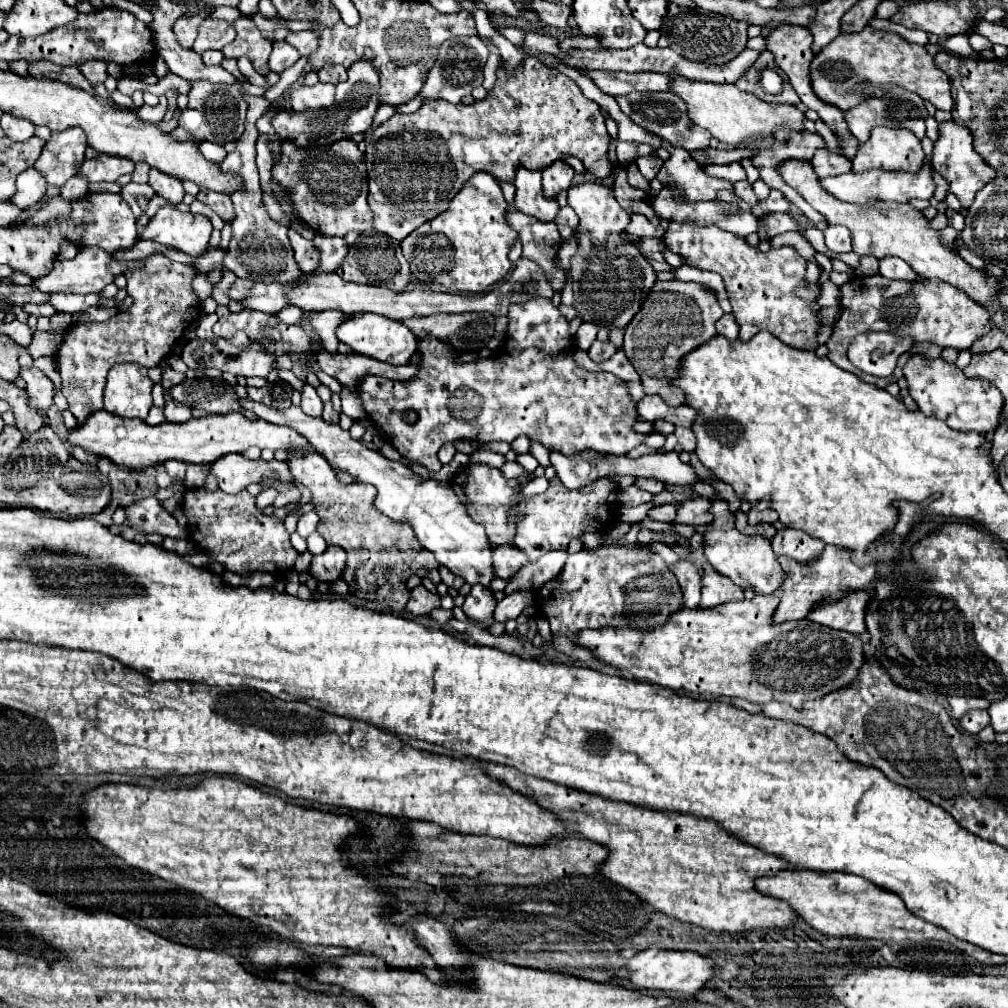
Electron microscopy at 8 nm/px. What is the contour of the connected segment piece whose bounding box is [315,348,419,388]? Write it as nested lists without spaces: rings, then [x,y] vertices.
[[[319,350],[315,354],[319,368],[333,376],[335,380],[339,380],[343,386],[355,388],[357,382],[367,376],[367,374],[375,374],[375,376],[385,376],[385,378],[393,378],[393,380],[401,380],[407,382],[411,378],[415,378],[415,374],[419,372],[419,366],[413,364],[405,364],[405,366],[391,366],[387,362],[379,362],[375,358],[367,358],[363,354],[327,354],[327,350]]]

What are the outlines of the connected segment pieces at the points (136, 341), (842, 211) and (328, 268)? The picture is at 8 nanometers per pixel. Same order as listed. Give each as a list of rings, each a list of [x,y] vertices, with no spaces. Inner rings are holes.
[[[153,254],[145,258],[143,270],[129,270],[125,274],[127,294],[133,298],[127,310],[117,312],[111,320],[101,324],[71,324],[65,330],[55,362],[63,382],[63,396],[79,424],[103,408],[103,388],[111,366],[119,362],[135,362],[145,368],[159,366],[173,344],[191,328],[191,322],[201,312],[199,300],[191,290],[193,276],[195,272],[191,266],[161,262],[161,256]]]
[[[783,160],[779,164],[779,174],[797,194],[809,202],[819,214],[825,216],[829,224],[841,224],[851,232],[853,250],[859,256],[875,256],[877,260],[887,256],[899,256],[903,258],[919,278],[937,278],[941,282],[947,282],[959,290],[963,290],[967,296],[971,296],[975,302],[985,304],[997,298],[999,282],[985,276],[985,272],[971,268],[957,252],[949,252],[939,244],[939,232],[935,232],[929,226],[929,220],[921,216],[919,210],[915,210],[911,204],[895,206],[895,202],[875,202],[875,206],[855,206],[849,202],[839,202],[835,196],[827,194],[823,186],[819,186],[819,176],[813,170],[811,160]]]
[[[315,234],[313,242],[321,250],[321,266],[317,272],[333,272],[343,262],[349,250],[349,244],[345,242],[345,238],[331,238],[323,234]]]

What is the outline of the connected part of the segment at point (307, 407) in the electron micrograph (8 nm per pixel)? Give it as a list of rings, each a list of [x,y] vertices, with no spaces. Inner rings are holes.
[[[305,384],[305,388],[303,388],[301,394],[303,394],[303,400],[301,400],[301,408],[303,408],[303,412],[309,414],[309,416],[319,418],[321,412],[323,412],[323,402],[321,402],[321,398],[317,396],[315,388],[309,386],[309,384]]]

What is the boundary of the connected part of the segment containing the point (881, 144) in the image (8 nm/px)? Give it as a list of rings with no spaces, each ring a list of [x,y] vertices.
[[[875,128],[871,138],[859,146],[855,158],[851,160],[853,172],[867,170],[903,170],[917,172],[923,166],[925,152],[921,150],[919,138],[909,130],[895,128]]]

